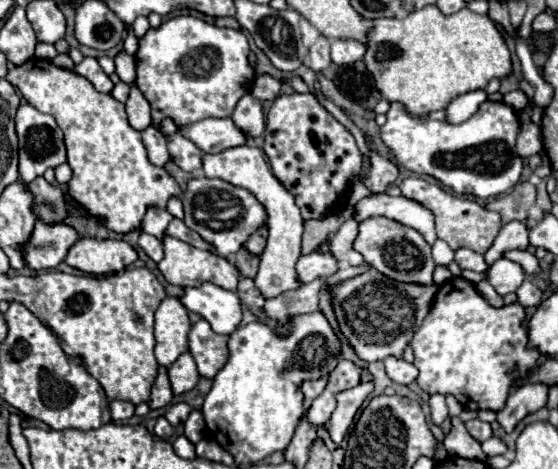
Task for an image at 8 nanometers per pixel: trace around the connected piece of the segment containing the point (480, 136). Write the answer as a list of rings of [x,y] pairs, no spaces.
[[[486,100],[470,120],[458,126],[446,124],[444,120],[430,120],[426,116],[414,116],[400,102],[392,102],[386,116],[388,120],[382,126],[382,142],[392,150],[398,164],[414,174],[432,176],[440,184],[452,188],[458,194],[472,194],[478,198],[504,194],[520,180],[522,158],[516,154],[516,136],[520,132],[520,120],[518,120],[518,114],[512,108],[508,108],[504,102]]]

